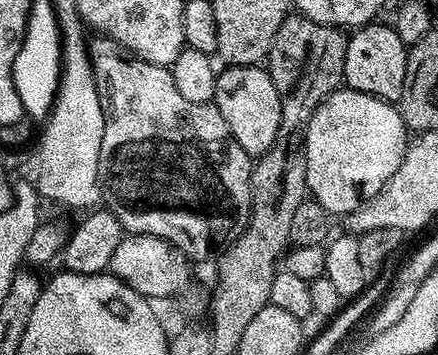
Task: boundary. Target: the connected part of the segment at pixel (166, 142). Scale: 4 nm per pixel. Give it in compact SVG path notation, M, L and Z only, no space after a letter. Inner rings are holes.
M96 35L93 38L93 41L92 38L90 41L92 74L98 91L98 99L102 103L104 112L102 147L98 159L98 171L100 172L98 180L103 204L109 213L114 214L120 220L120 226L125 234L154 235L173 245L179 253L184 254L193 262L204 261L207 257L212 256L215 258L223 253L229 245L234 244L238 235L242 235L242 231L248 226L248 217L252 213L250 179L252 178L253 158L249 157L246 151L242 151L242 147L238 147L238 139L234 139L234 135L230 135L230 127L226 127L226 119L222 119L222 111L218 111L215 103L190 103L190 99L186 99L178 92L178 87L174 87L171 68L131 56L118 42L112 41L109 37Z

